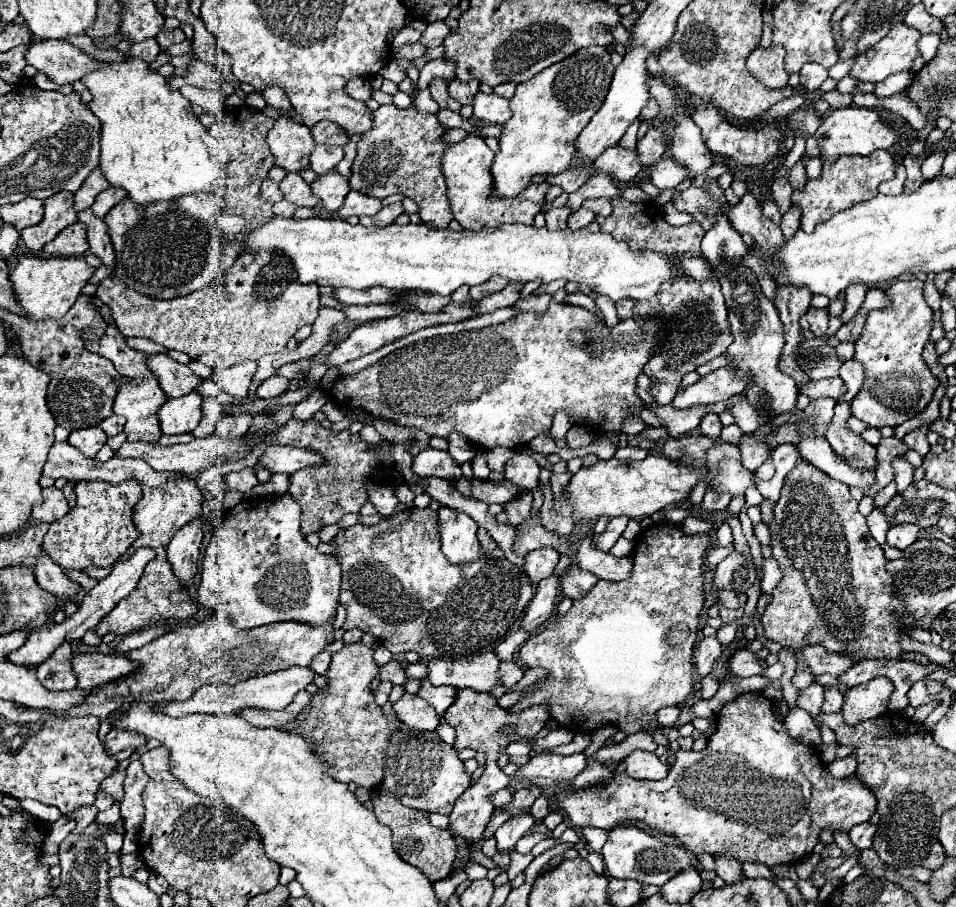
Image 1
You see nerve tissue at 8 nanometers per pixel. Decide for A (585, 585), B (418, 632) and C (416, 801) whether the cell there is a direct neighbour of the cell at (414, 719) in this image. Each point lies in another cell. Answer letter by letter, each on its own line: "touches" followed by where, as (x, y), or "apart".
A: apart
B: apart
C: touches (422, 731)

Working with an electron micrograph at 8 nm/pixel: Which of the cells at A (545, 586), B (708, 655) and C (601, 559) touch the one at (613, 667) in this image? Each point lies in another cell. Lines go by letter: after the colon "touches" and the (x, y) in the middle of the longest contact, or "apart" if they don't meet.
A: touches (544, 624)
B: touches (692, 662)
C: touches (627, 577)

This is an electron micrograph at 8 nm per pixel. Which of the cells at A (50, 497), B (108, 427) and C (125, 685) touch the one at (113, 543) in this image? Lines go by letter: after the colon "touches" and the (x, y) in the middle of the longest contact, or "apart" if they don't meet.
A: touches (61, 518)
B: apart
C: apart

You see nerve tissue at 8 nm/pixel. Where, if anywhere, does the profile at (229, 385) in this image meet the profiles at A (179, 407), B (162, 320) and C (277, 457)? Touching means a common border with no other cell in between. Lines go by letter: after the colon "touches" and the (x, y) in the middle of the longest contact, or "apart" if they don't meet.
A: apart
B: touches (236, 364)
C: apart

